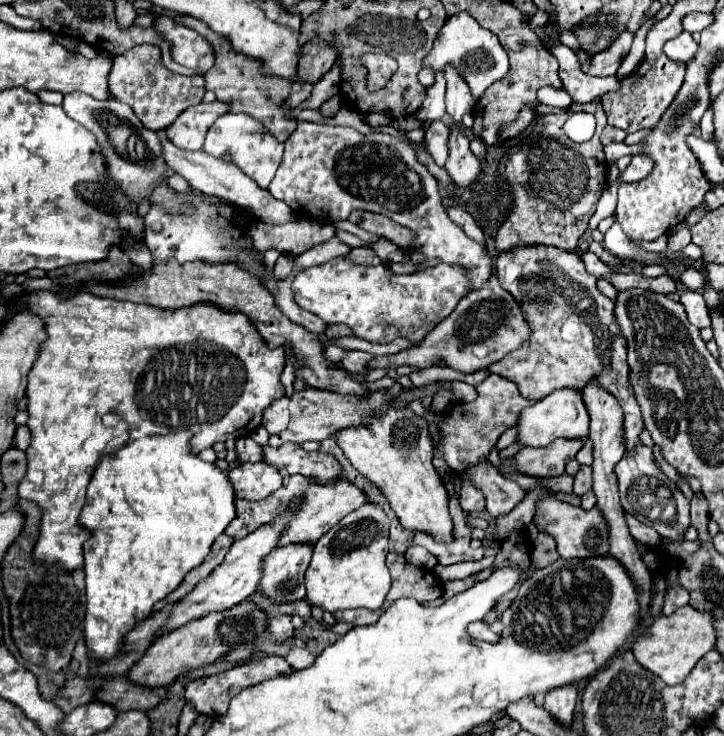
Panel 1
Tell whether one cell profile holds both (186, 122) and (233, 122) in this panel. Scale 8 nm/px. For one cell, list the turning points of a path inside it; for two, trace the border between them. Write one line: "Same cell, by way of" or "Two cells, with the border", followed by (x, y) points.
Two cells, with the border (202, 150), (207, 131), (211, 128), (211, 125), (213, 125), (213, 123), (215, 123), (215, 121), (221, 115), (224, 115), (228, 112)

